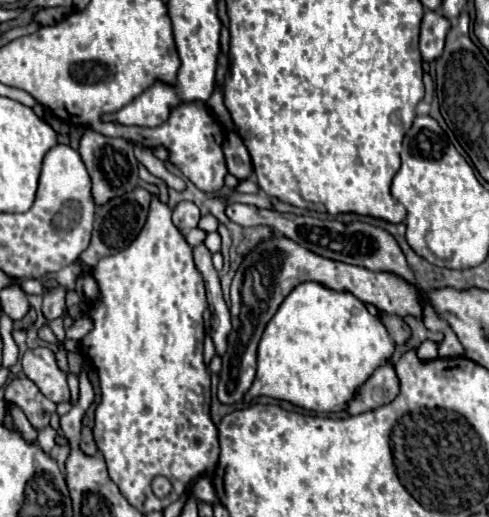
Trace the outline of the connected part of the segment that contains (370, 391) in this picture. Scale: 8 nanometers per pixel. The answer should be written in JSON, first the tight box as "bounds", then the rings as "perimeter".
{"bounds":[348,366,400,414],"perimeter":[[[382,366],[374,372],[374,376],[360,388],[358,396],[350,402],[348,412],[360,414],[372,408],[380,408],[390,404],[400,394],[400,380],[396,380],[396,372],[392,366]]]}

